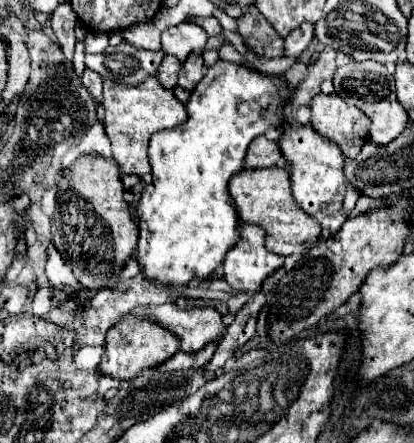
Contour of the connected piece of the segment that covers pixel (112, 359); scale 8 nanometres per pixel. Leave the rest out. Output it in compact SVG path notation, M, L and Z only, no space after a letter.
M124 317L120 323L108 329L106 333L106 345L104 345L104 355L98 365L98 371L106 377L112 379L134 379L138 377L144 369L158 367L164 363L168 357L172 357L180 347L180 341L160 325L148 319L138 319L138 317Z

